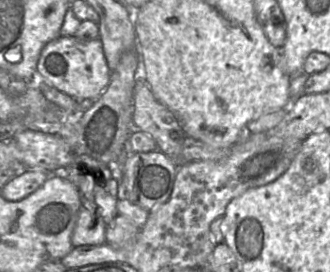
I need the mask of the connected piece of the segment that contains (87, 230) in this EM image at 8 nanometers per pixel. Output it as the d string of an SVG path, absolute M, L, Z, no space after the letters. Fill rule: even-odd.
M81 205L78 219L71 235L73 247L82 245L102 245L105 243L107 224L96 213L91 213Z

